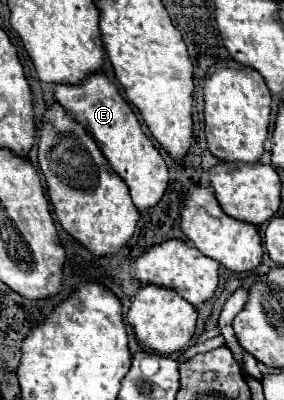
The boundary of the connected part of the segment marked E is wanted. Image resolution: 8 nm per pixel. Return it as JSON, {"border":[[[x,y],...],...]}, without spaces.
{"border":[[[102,72],[90,74],[80,86],[56,86],[54,100],[76,120],[80,122],[96,140],[104,158],[112,170],[126,182],[130,188],[132,202],[144,210],[160,202],[168,186],[168,168],[164,158],[158,154],[150,138],[142,132],[142,126],[132,110],[132,106],[118,94],[114,82],[110,82]]]}

